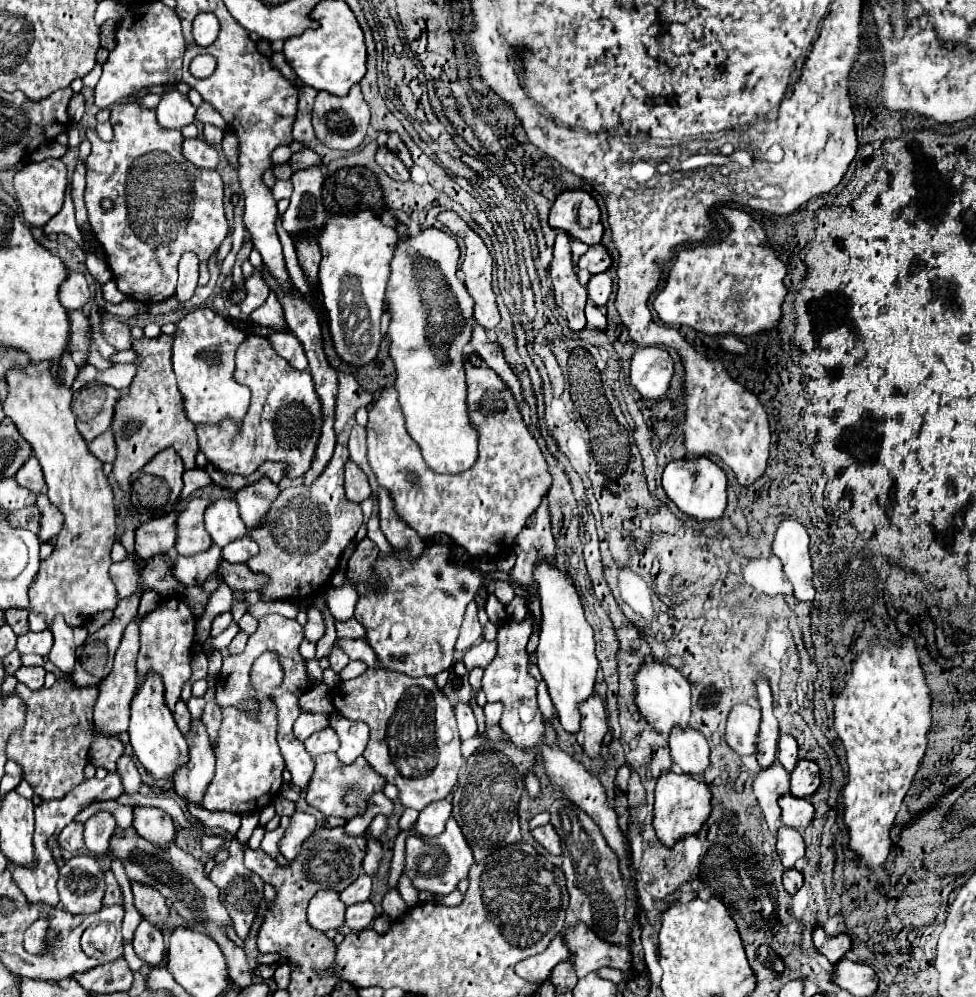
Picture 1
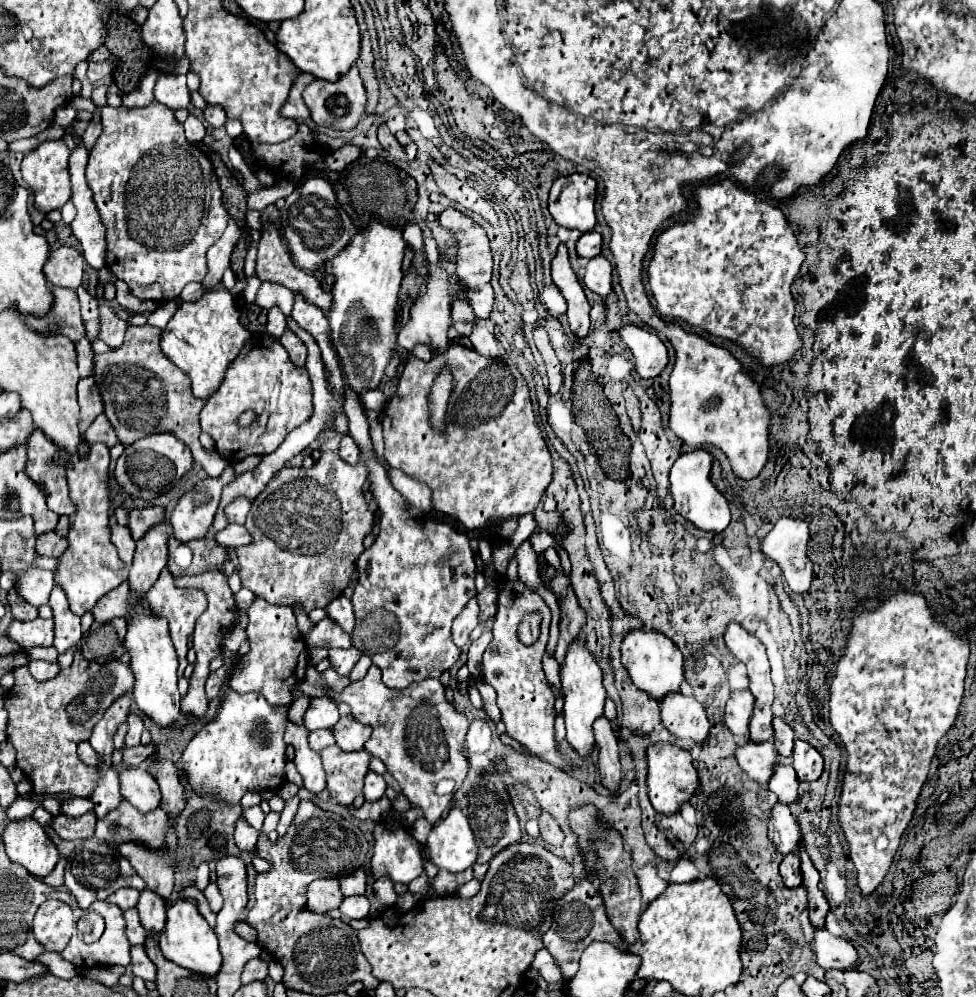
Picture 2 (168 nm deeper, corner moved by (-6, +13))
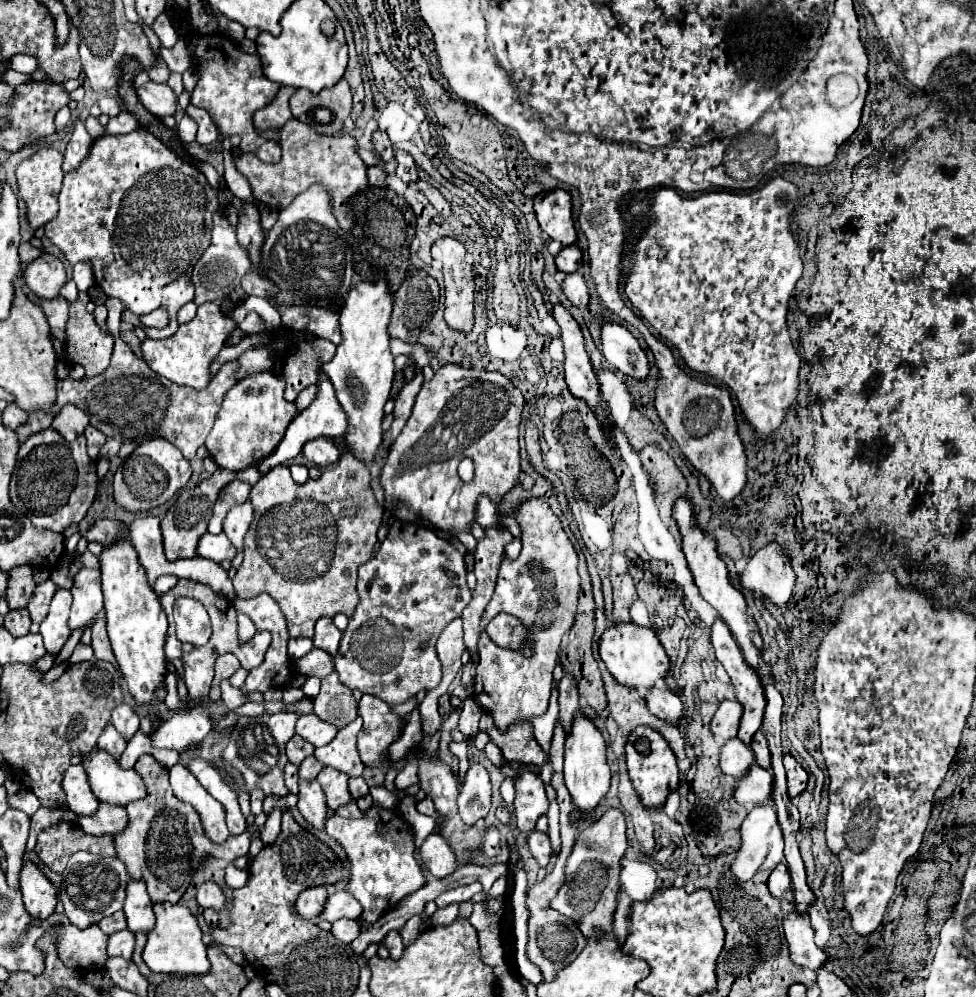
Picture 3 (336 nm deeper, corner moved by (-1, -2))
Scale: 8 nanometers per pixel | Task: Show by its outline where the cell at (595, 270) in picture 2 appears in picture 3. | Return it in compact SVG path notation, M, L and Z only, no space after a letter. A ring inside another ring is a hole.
M570 273L566 277L566 281L562 283L562 289L566 293L566 297L580 309L586 309L590 303L590 293L588 293L588 285L582 277L582 273Z

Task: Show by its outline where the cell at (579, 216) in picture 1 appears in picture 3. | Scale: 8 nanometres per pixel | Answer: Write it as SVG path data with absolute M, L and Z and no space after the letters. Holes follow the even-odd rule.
M564 189L546 191L534 197L534 213L540 229L564 247L578 241L574 219L572 219L572 195Z

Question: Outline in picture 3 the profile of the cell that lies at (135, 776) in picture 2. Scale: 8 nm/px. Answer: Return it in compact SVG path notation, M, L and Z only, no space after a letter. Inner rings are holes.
M92 751L82 759L90 775L90 787L100 801L126 807L146 797L148 791L142 777L134 769L120 769L118 759L112 759L106 751Z

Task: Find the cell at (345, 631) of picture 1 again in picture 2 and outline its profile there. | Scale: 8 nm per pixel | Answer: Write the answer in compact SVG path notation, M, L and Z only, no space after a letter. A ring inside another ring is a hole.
M339 596L337 600L331 600L325 608L327 616L339 624L347 634L353 632L353 626L355 626L355 618L353 618L353 606L351 606L351 600L345 598L345 596Z

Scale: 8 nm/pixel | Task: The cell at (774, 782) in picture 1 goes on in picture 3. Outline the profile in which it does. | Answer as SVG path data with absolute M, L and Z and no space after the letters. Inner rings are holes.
M730 739L720 751L720 769L734 781L744 779L754 763L754 751L748 745L740 743L740 739Z

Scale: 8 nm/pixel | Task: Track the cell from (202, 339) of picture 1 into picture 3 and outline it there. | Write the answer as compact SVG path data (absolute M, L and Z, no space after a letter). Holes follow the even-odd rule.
M204 303L198 307L196 317L190 323L180 325L172 337L166 337L160 341L144 339L142 357L154 373L174 381L176 385L186 385L186 387L192 387L198 391L198 389L208 387L208 383L212 379L210 365L218 357L220 349L226 345L226 341L234 329L236 329L236 323L230 317L226 317L216 303Z

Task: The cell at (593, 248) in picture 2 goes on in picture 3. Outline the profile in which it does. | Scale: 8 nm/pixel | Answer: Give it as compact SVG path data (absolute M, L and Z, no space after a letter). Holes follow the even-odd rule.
M568 245L556 255L556 267L564 273L574 273L582 265L582 251L578 245Z

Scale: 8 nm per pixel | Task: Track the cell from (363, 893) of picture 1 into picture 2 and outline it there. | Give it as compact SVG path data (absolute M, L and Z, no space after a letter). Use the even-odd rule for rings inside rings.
M355 870L353 874L341 878L341 892L343 896L361 896L367 888L367 872Z

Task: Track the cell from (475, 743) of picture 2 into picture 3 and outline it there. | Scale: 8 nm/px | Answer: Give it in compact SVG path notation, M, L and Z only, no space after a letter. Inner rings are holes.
M474 763L466 777L458 795L458 813L466 825L476 823L486 817L490 809L490 777L484 765Z

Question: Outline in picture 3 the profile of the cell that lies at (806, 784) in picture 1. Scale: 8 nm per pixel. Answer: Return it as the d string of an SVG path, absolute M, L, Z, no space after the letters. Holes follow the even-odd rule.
M784 755L784 767L786 767L786 777L788 777L788 795L798 797L806 789L808 773L792 755Z

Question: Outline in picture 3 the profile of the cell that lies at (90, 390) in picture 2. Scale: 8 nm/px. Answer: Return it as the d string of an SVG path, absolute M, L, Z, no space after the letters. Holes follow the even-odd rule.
M68 403L68 405L64 405L64 407L60 409L60 413L54 417L52 427L54 427L60 435L64 435L64 439L74 441L78 435L84 433L84 429L88 427L88 423L90 423L90 421L88 421L88 415L86 415L82 409L78 409L76 405Z

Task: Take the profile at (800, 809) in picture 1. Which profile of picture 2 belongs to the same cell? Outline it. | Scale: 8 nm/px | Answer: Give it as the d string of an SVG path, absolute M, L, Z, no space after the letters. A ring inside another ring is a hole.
M777 762L777 768L773 768L773 776L769 778L767 790L775 792L777 798L779 798L779 802L791 804L791 802L799 800L797 788L799 788L799 780L797 780L795 768L791 764Z

